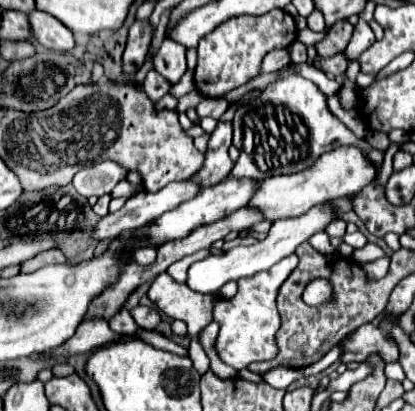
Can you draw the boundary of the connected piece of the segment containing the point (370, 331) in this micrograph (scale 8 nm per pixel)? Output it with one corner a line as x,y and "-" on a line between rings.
363,324
353,334
339,342
341,346
341,362
363,362
369,354
379,354
385,362
397,360
399,350
393,340
389,340
375,324

